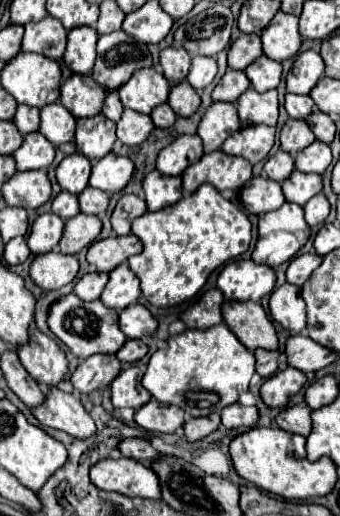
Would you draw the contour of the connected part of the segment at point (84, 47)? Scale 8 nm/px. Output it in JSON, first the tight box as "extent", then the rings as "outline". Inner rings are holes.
{"extent":[64,27,98,75],"outline":[[[76,27],[68,31],[68,47],[64,51],[64,63],[72,73],[86,75],[92,71],[96,59],[98,33],[92,27]]]}

